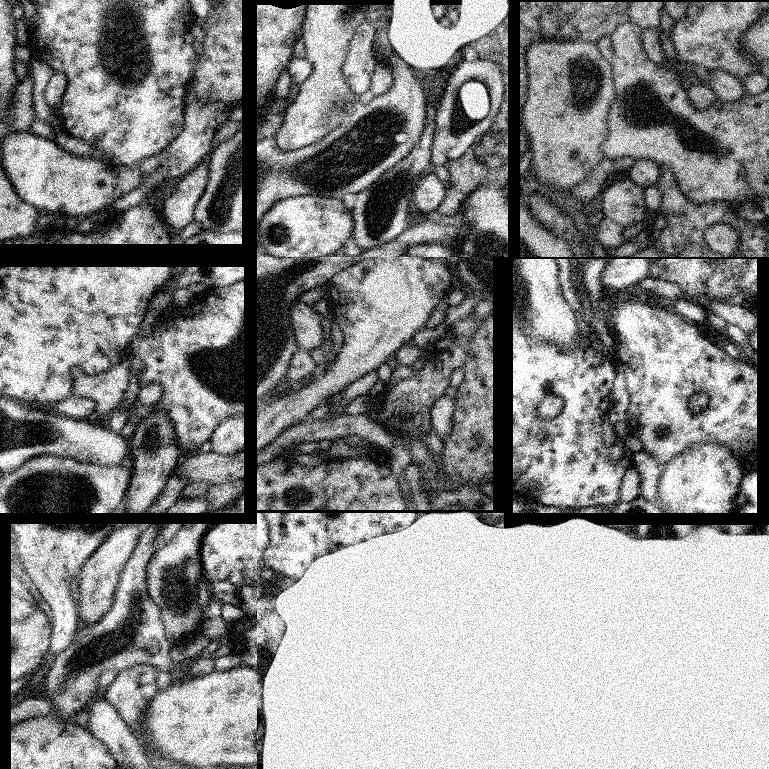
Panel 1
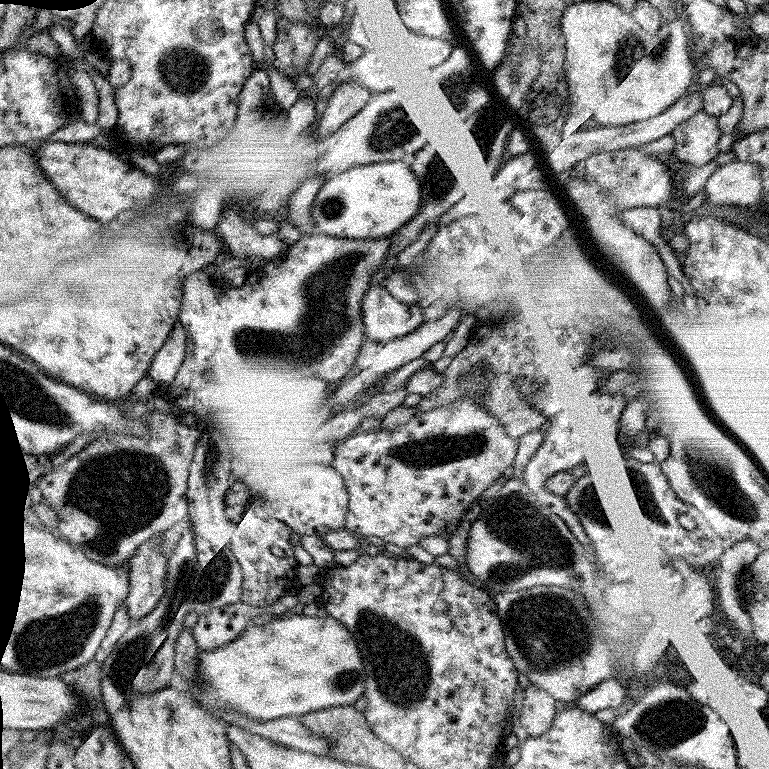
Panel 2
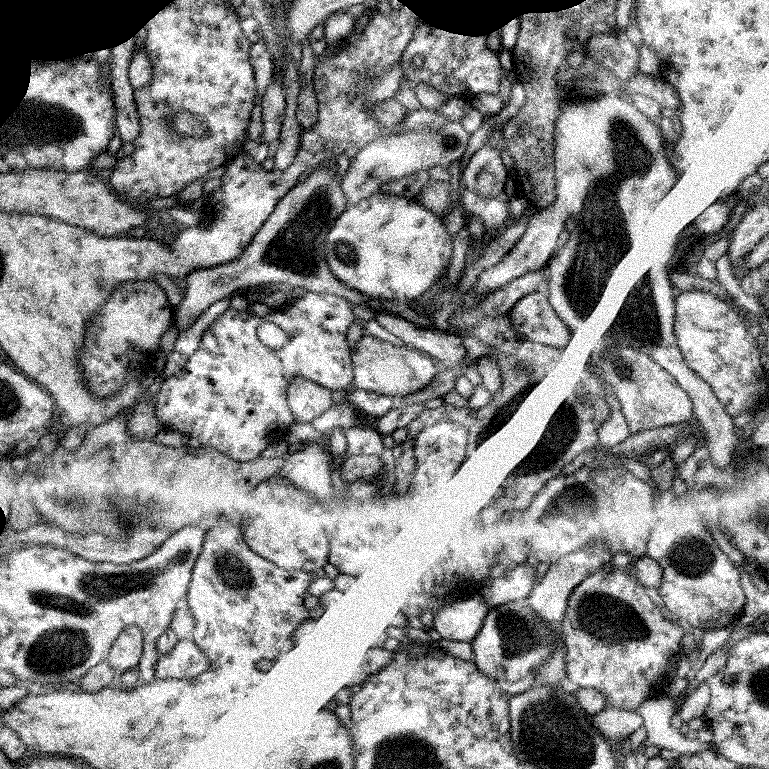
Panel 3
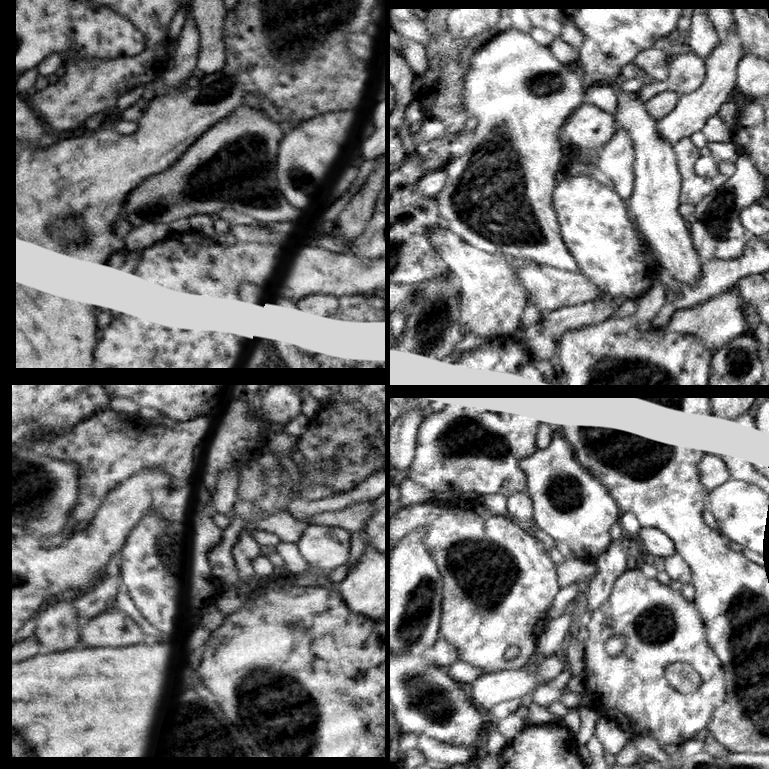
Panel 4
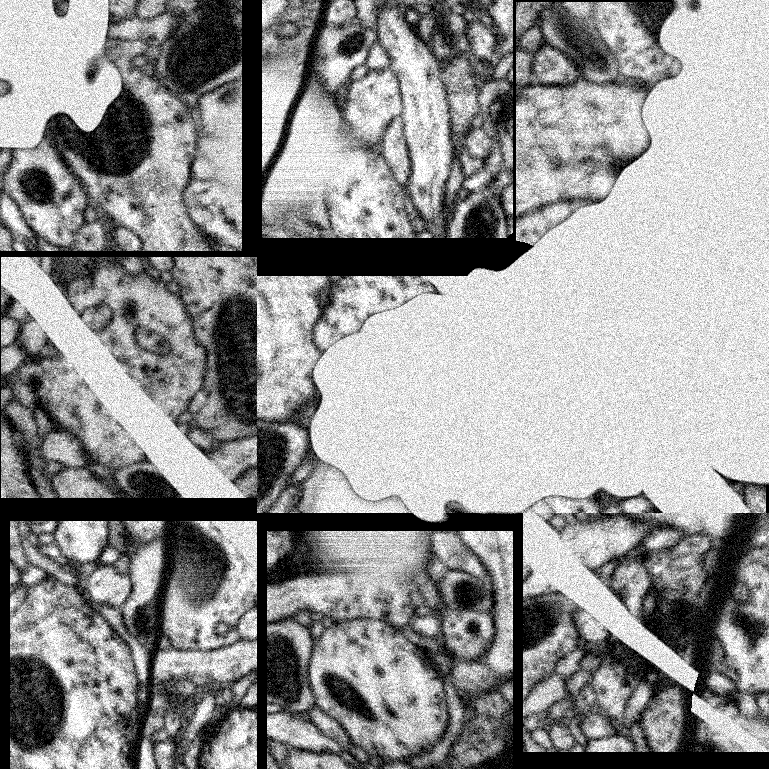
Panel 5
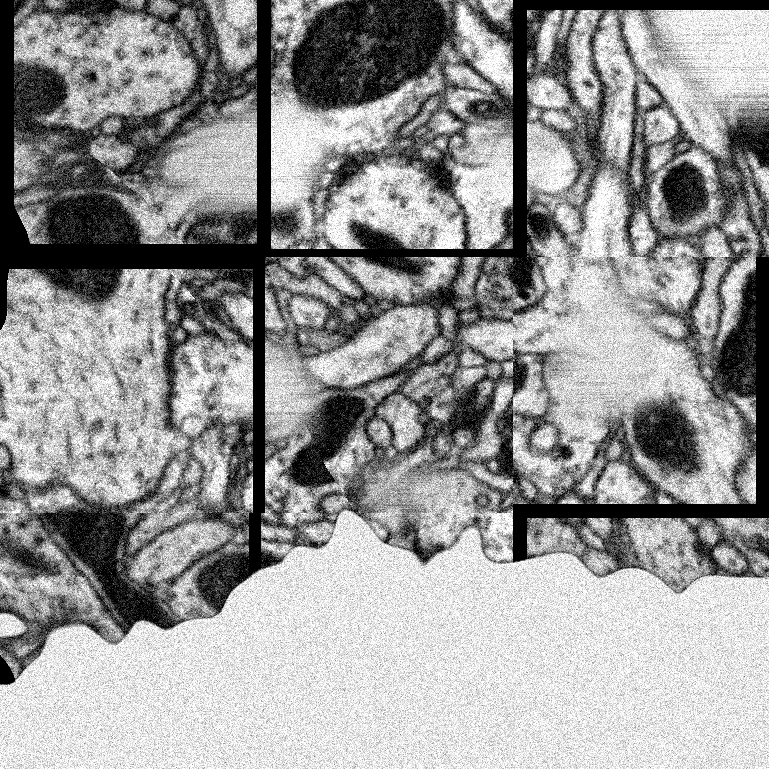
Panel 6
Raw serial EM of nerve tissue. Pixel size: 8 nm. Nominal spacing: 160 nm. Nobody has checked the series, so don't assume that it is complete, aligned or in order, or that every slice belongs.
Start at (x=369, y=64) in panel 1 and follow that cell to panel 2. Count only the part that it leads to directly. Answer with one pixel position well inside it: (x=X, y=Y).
(x=421, y=3)

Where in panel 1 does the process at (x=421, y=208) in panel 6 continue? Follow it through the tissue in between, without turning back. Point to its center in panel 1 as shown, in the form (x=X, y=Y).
(x=303, y=229)

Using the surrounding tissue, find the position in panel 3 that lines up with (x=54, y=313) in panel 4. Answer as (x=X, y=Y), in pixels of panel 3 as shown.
(x=123, y=355)

